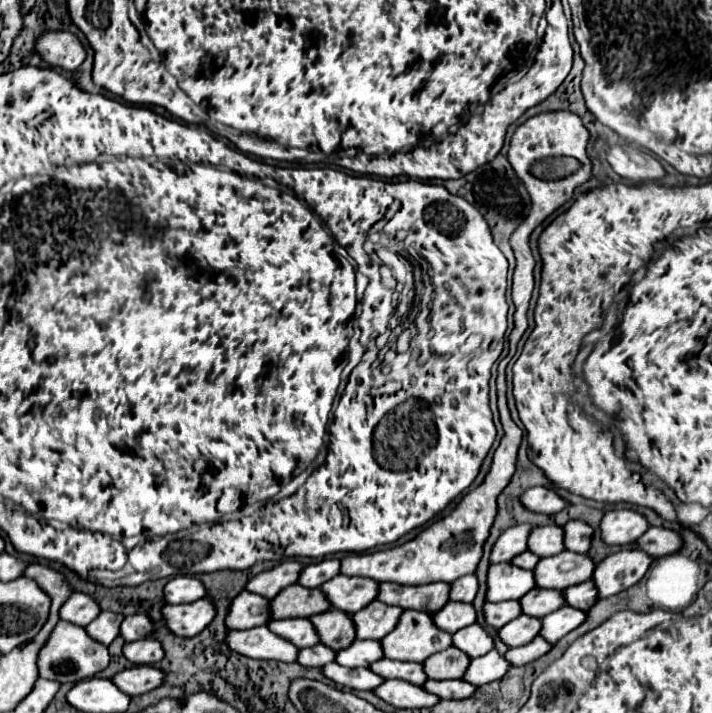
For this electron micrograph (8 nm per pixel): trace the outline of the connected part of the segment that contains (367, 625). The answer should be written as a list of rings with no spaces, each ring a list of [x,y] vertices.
[[[371,601],[367,607],[351,615],[355,625],[355,639],[383,639],[383,635],[395,627],[401,613],[403,609],[399,607]]]

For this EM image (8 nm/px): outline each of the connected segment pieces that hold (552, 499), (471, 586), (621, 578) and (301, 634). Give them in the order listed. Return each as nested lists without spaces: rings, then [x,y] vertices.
[[[531,487],[527,489],[519,501],[523,503],[523,507],[527,511],[533,513],[545,513],[545,515],[553,515],[559,513],[567,503],[553,491],[553,489],[545,489],[545,487]]]
[[[463,575],[451,583],[449,589],[449,601],[461,601],[461,603],[471,603],[477,593],[477,579],[475,575]]]
[[[625,549],[605,557],[591,575],[591,581],[599,591],[599,599],[617,595],[639,583],[651,561],[653,559],[639,549]]]
[[[281,619],[281,621],[267,623],[267,627],[281,639],[295,643],[295,647],[299,647],[299,649],[313,647],[319,643],[317,631],[313,629],[309,619]]]

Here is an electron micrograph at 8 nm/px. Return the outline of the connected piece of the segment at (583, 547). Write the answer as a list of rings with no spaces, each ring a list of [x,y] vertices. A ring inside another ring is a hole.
[[[569,521],[567,525],[563,525],[563,545],[567,551],[573,553],[587,553],[589,545],[591,545],[591,535],[593,529],[583,523],[583,521]]]

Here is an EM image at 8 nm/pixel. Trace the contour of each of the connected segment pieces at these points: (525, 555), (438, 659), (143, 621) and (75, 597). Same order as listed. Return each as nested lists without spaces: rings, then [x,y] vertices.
[[[523,551],[523,553],[519,553],[511,563],[517,565],[517,567],[521,567],[521,569],[531,571],[531,569],[535,569],[535,563],[537,563],[537,561],[539,561],[537,555],[533,555],[531,551]]]
[[[449,647],[427,657],[423,661],[423,671],[427,679],[461,679],[467,663],[469,659],[467,655],[463,655],[463,651],[455,651],[455,647]]]
[[[129,615],[123,619],[123,623],[119,627],[119,635],[125,641],[145,639],[151,635],[151,631],[153,631],[153,623],[147,615]]]
[[[73,593],[59,609],[59,619],[85,627],[99,615],[99,605],[85,593]]]

